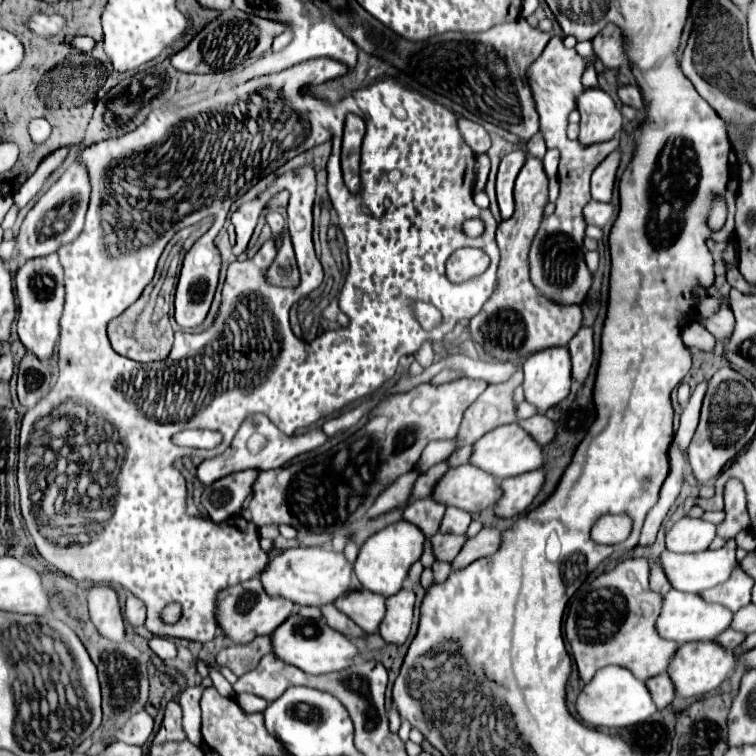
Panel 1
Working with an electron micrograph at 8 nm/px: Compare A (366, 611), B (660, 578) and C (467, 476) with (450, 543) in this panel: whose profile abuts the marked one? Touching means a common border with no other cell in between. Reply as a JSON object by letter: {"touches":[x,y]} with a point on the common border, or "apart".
{"A":"apart","B":"apart","C":"apart"}

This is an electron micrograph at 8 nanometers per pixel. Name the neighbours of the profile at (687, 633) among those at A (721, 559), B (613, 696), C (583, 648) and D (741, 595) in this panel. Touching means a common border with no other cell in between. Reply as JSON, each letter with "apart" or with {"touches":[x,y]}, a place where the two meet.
{"A":{"touches":[685,591]},"B":"apart","C":{"touches":[655,625]},"D":{"touches":[717,603]}}

